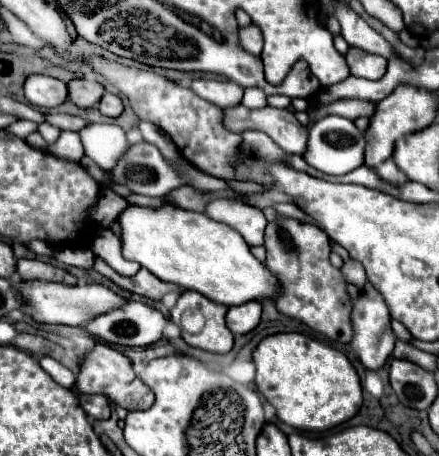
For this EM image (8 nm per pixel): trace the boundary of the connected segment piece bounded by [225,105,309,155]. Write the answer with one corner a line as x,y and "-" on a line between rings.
237,105
235,109
225,111
225,127
231,131
259,129
267,133
287,155
303,155
307,151
307,127
301,125
295,115
287,109
245,109

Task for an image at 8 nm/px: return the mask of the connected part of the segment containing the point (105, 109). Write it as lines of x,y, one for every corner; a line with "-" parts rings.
105,93
95,107
97,107
103,115
107,115
107,117
119,117
121,111
123,111
121,99
119,99
117,95
113,95
113,93

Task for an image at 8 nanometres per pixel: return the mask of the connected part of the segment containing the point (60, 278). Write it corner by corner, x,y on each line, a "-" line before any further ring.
19,259
17,273
23,281
53,281
53,283
63,283
63,285
77,283
77,279
73,275
69,275
67,271
57,269
43,261
35,261
35,259

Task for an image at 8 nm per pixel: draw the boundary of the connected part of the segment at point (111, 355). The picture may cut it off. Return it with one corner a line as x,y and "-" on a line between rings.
99,341
95,343
93,351
87,353
85,359
83,359
83,363
81,363
81,373
79,373
79,377
77,377
75,389
77,389
79,393
87,393
87,395
105,395
109,401
121,405
121,407
127,409
127,411
149,409
149,407
153,405
153,401
155,401
151,389
149,389
141,379
137,379
131,361
129,361
123,353
119,353
119,351
111,349
111,347
107,347
105,343
99,343

